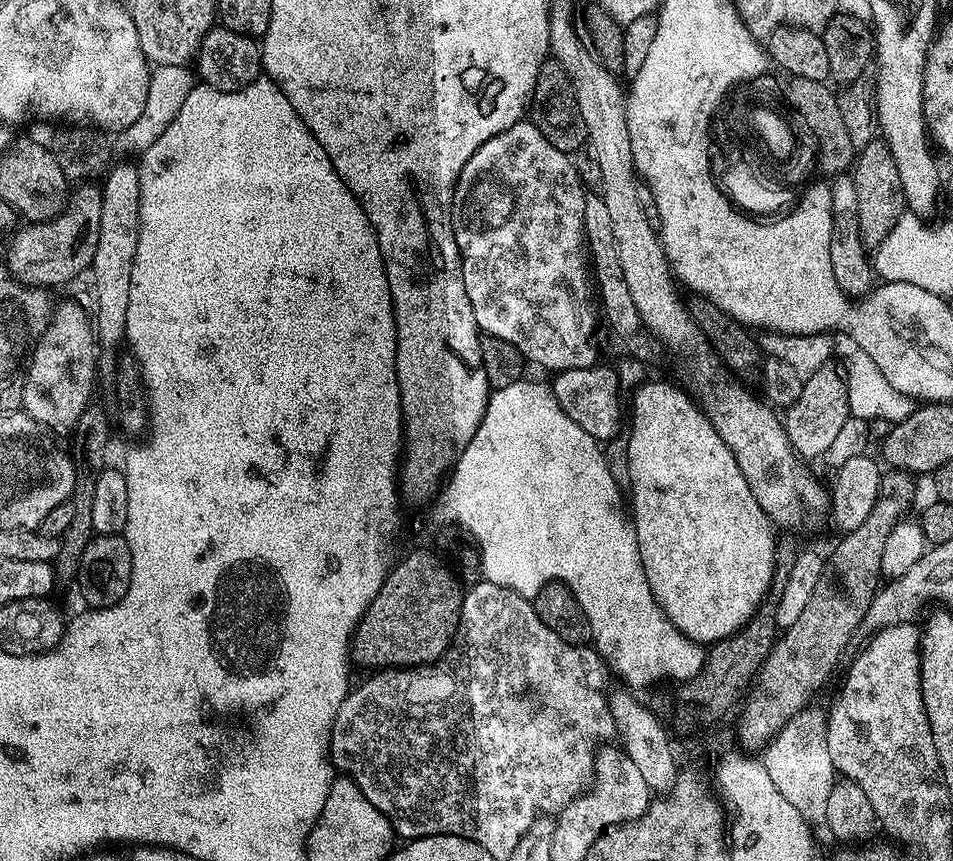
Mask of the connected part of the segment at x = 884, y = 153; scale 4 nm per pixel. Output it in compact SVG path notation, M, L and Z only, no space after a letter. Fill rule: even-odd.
M875 138L859 149L852 180L858 190L858 226L862 230L862 242L870 250L880 247L886 234L894 230L894 222L906 211L902 178L898 178L898 166L894 166L894 154L882 138Z

